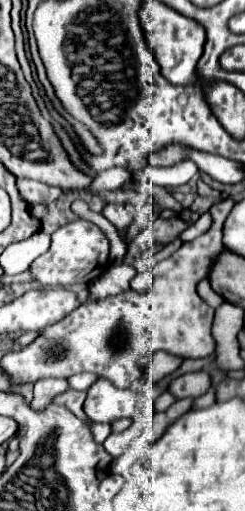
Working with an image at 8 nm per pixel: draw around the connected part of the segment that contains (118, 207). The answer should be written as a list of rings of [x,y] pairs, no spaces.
[[[109,203],[105,205],[105,209],[101,211],[101,215],[111,221],[119,231],[127,231],[127,227],[133,223],[131,217],[131,205],[129,203]]]

